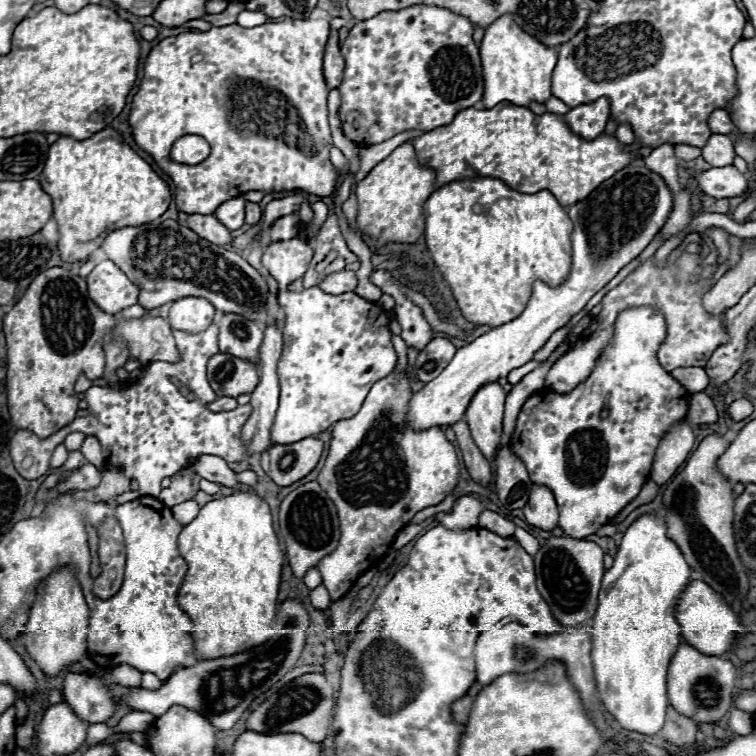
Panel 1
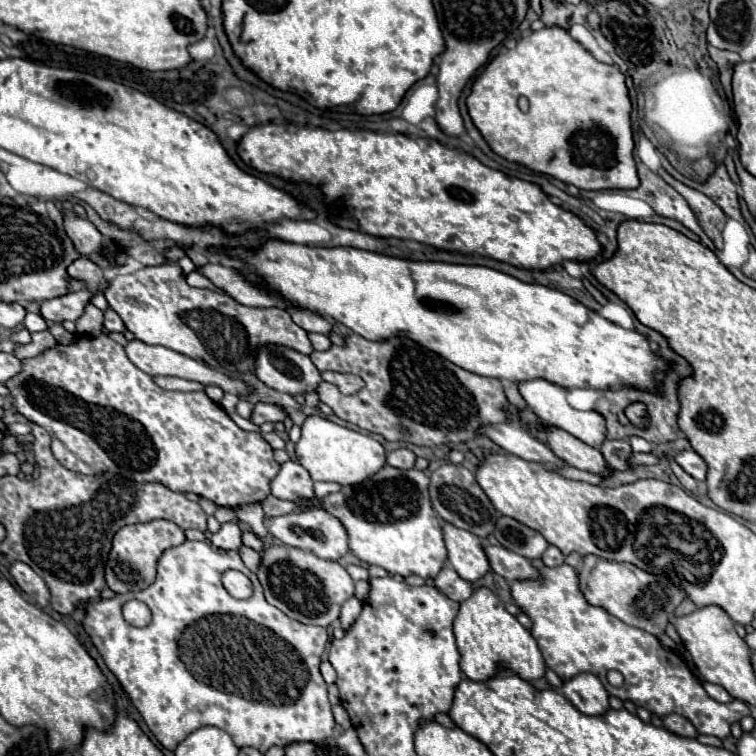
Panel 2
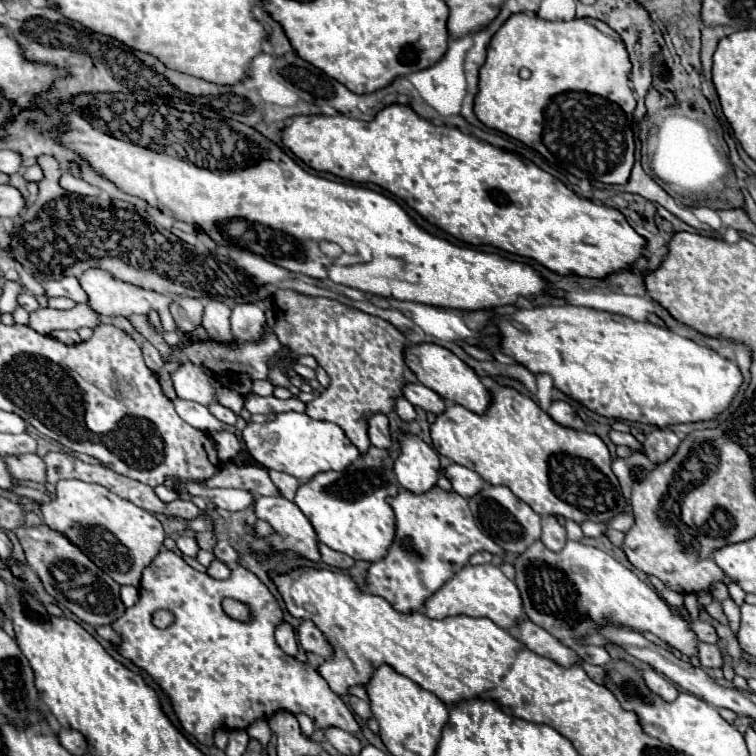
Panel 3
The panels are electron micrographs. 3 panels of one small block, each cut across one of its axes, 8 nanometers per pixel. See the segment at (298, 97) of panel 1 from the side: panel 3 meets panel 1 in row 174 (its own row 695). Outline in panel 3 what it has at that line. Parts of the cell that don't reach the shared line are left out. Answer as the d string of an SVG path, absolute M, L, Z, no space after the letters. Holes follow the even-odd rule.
M160 550L158 556L152 560L152 564L144 570L138 590L140 590L138 602L112 624L112 628L122 636L120 652L124 658L144 668L158 682L158 686L170 696L174 712L182 722L182 728L188 734L192 734L200 744L210 746L212 732L220 728L228 728L228 730L248 728L254 720L264 716L270 718L280 708L292 714L304 712L320 728L338 726L350 734L360 732L360 724L354 718L352 710L344 704L344 700L338 694L330 692L330 686L326 684L326 680L322 680L322 676L318 676L316 668L298 662L292 656L286 656L278 648L274 640L274 632L282 624L282 610L278 608L270 590L244 566L232 564L232 574L228 580L210 580L210 576L188 566L178 554ZM226 596L248 604L252 610L252 620L244 624L226 616L220 604L222 598ZM160 608L170 610L176 618L176 624L164 630L154 628L150 620L152 614Z

